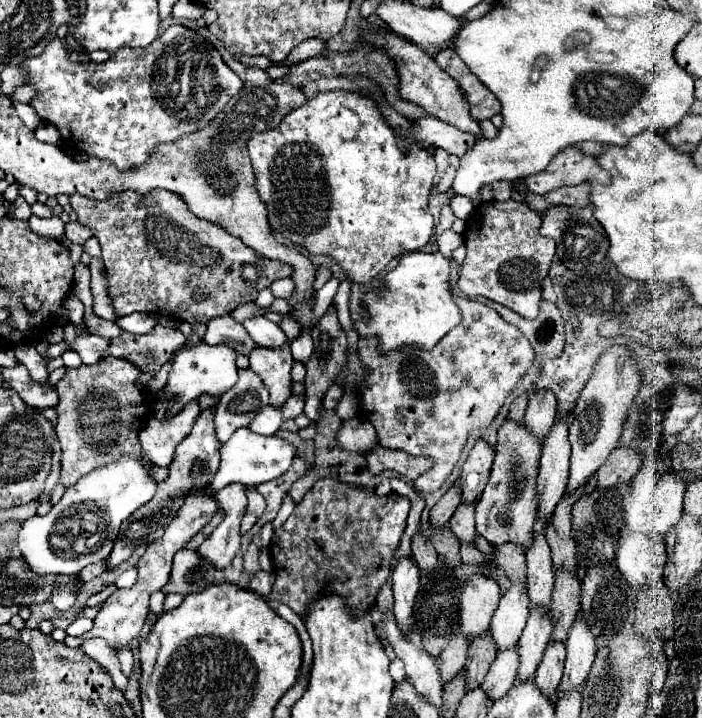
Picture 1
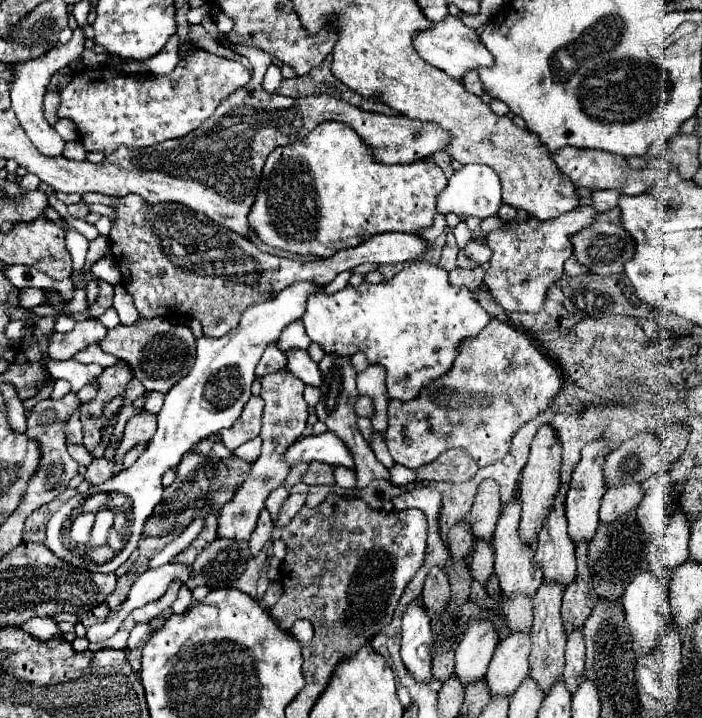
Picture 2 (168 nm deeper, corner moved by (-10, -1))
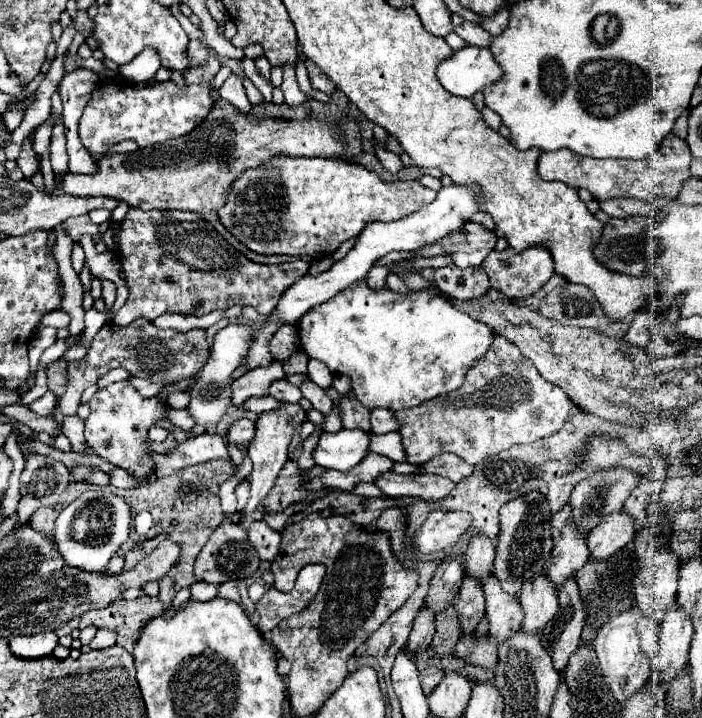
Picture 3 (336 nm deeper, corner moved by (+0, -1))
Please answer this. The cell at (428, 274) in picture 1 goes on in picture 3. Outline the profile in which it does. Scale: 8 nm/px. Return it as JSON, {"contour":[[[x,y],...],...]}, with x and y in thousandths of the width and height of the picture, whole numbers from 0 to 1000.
{"contour":[[[507,391],[464,422],[444,428],[425,447],[425,464],[430,489],[436,489],[439,497],[464,506],[473,519],[493,519],[501,528],[504,553],[519,567],[547,567],[556,572],[593,567],[607,556],[652,542],[667,511],[675,500],[689,494],[704,467],[695,453],[672,444],[664,433],[650,430],[621,403],[581,405],[573,411],[553,400],[536,405],[519,391]]]}

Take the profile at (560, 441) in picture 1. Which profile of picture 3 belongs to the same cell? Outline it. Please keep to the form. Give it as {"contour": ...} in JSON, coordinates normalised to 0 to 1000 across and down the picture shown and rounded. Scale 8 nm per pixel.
{"contour":[[[775,795],[761,801],[761,806],[752,806],[738,831],[746,845],[744,876],[749,879],[772,879],[795,851],[792,812]]]}

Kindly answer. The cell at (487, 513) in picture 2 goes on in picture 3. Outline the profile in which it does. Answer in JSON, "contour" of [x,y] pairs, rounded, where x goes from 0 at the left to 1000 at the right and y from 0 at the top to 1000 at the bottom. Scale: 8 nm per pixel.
{"contour":[[[672,745],[667,753],[667,765],[661,770],[664,784],[664,801],[678,801],[684,809],[689,809],[689,801],[701,795],[707,762],[695,745]]]}

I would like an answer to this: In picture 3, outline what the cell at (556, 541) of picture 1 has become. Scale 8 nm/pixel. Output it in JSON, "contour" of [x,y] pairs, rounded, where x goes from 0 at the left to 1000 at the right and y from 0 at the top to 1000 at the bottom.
{"contour":[[[806,806],[798,818],[798,848],[789,862],[772,879],[775,904],[786,912],[792,935],[801,935],[815,912],[815,907],[826,896],[829,873],[835,865],[832,840],[826,831],[826,820],[821,806]]]}

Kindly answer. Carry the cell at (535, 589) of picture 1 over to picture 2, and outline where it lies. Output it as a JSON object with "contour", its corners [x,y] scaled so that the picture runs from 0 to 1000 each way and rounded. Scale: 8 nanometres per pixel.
{"contour":[[[772,812],[766,829],[761,831],[761,868],[752,879],[758,890],[758,907],[752,912],[755,923],[752,940],[761,943],[761,951],[766,948],[766,960],[772,965],[778,965],[783,954],[789,954],[789,946],[801,946],[801,932],[803,932],[806,882],[798,862],[798,837],[801,837],[801,820],[795,820],[792,812]]]}

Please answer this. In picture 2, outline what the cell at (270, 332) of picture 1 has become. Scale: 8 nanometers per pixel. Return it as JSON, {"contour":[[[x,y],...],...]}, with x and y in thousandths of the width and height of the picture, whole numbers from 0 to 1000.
{"contour":[[[416,489],[407,494],[410,500],[410,514],[433,533],[433,536],[444,536],[444,539],[456,539],[459,536],[459,519],[453,514],[453,508],[439,497],[436,489]]]}

